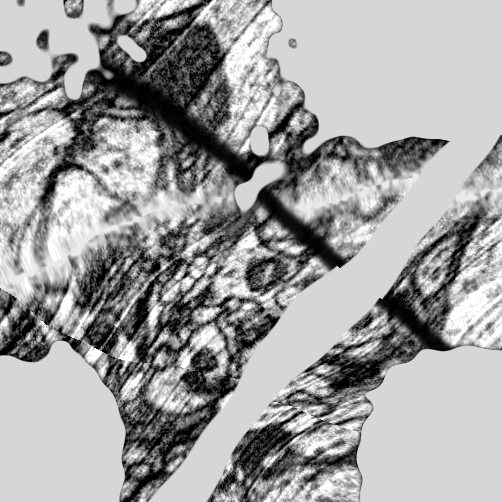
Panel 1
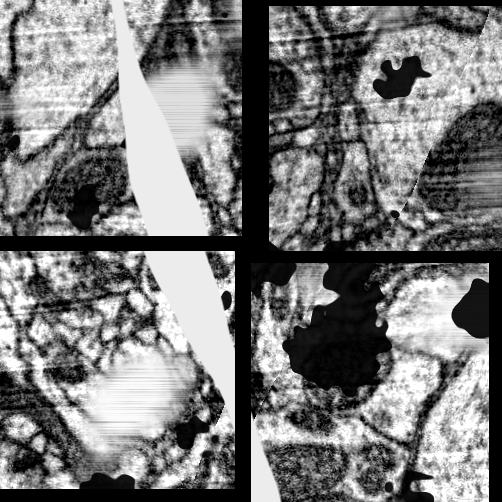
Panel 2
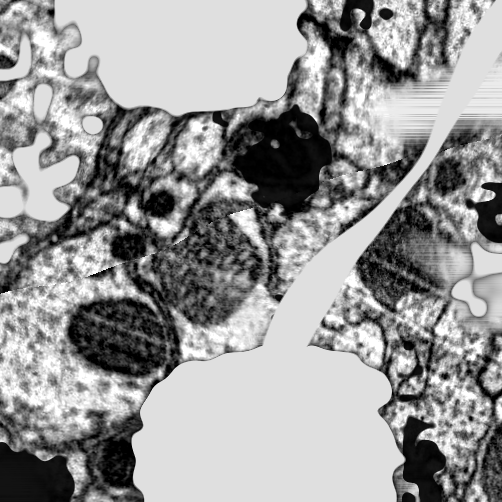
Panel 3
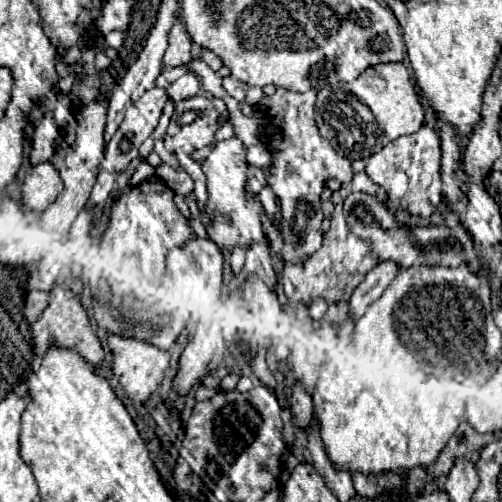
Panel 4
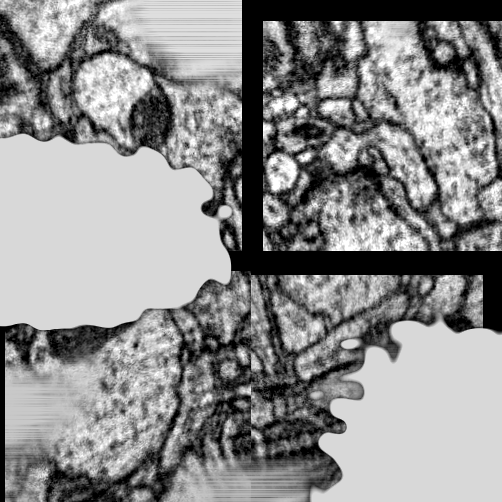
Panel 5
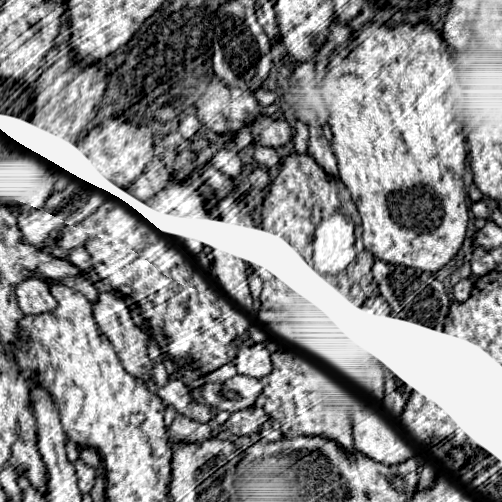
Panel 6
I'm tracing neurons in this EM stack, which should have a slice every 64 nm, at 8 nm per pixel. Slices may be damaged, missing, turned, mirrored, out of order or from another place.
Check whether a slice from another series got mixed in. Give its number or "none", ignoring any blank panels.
3

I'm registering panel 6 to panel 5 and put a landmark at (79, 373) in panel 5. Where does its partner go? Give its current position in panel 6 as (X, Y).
(420, 142)

